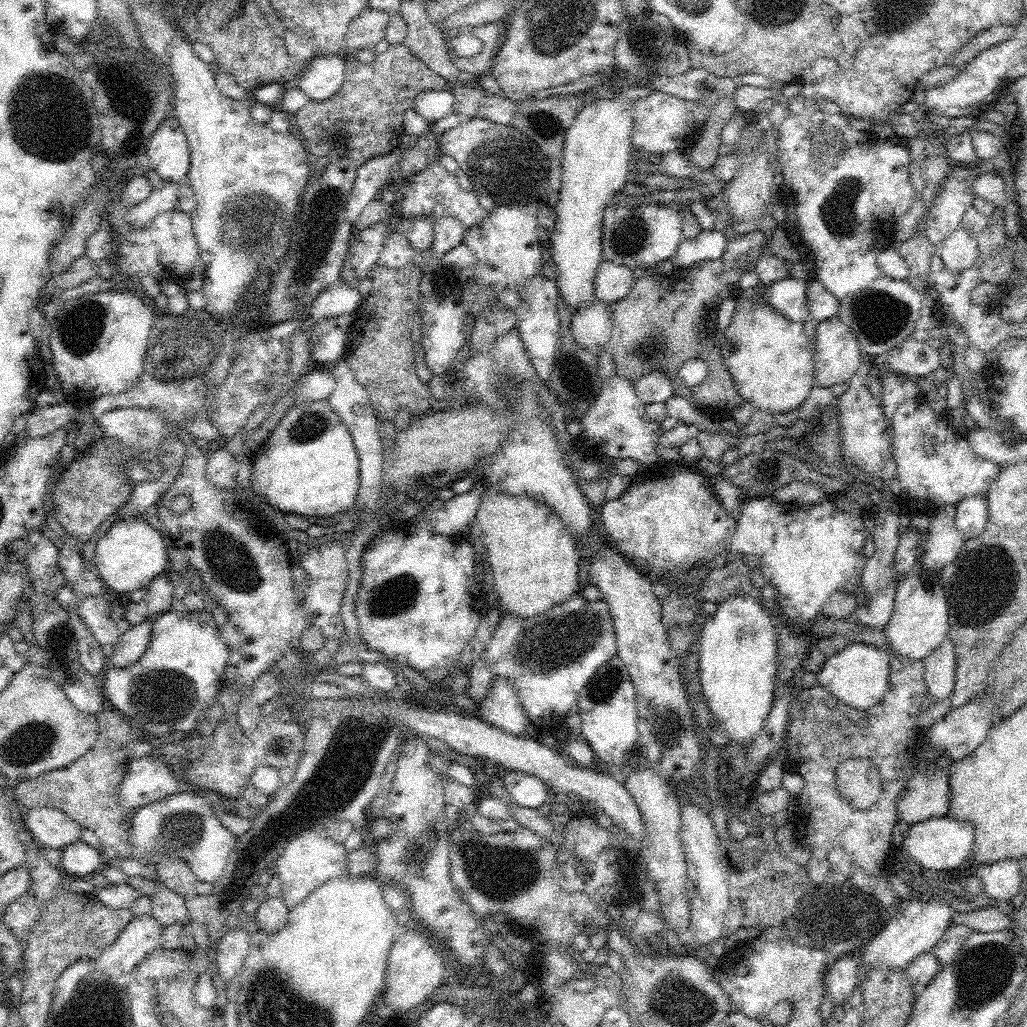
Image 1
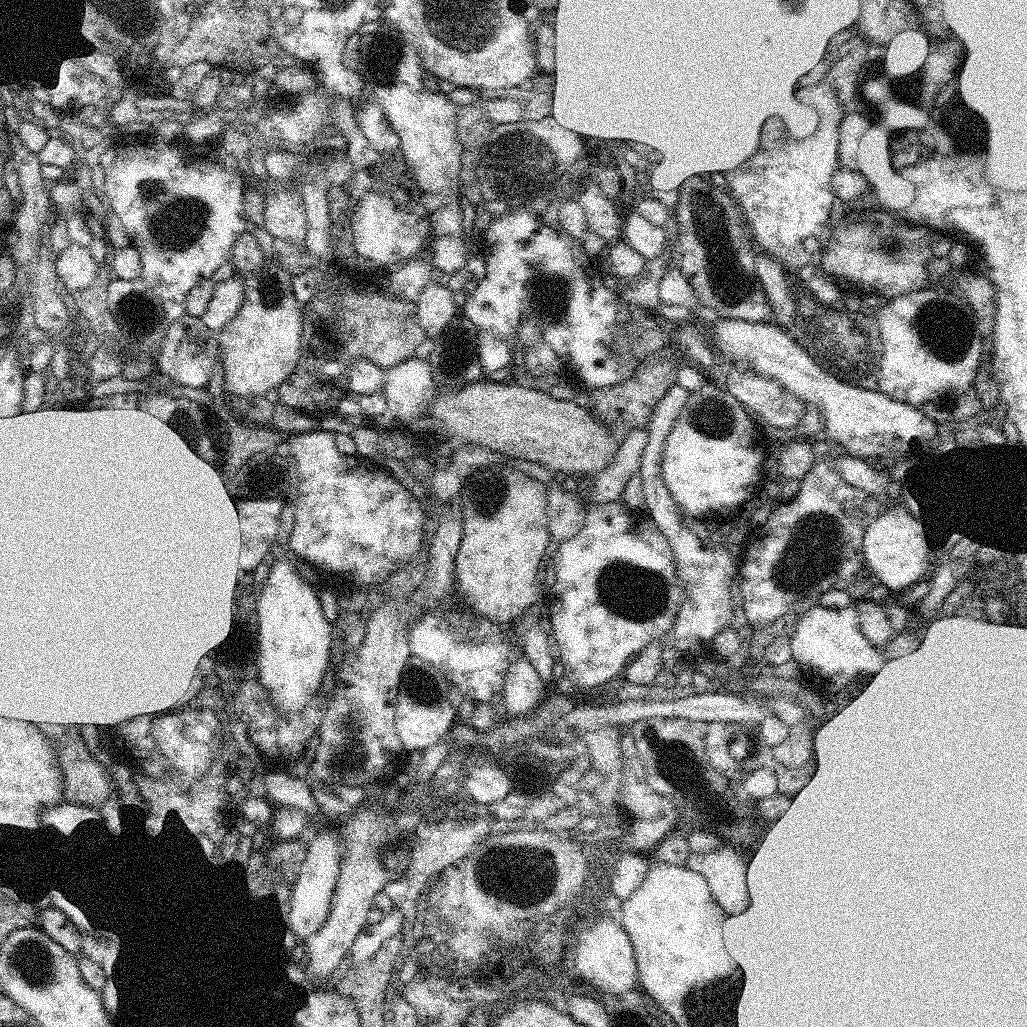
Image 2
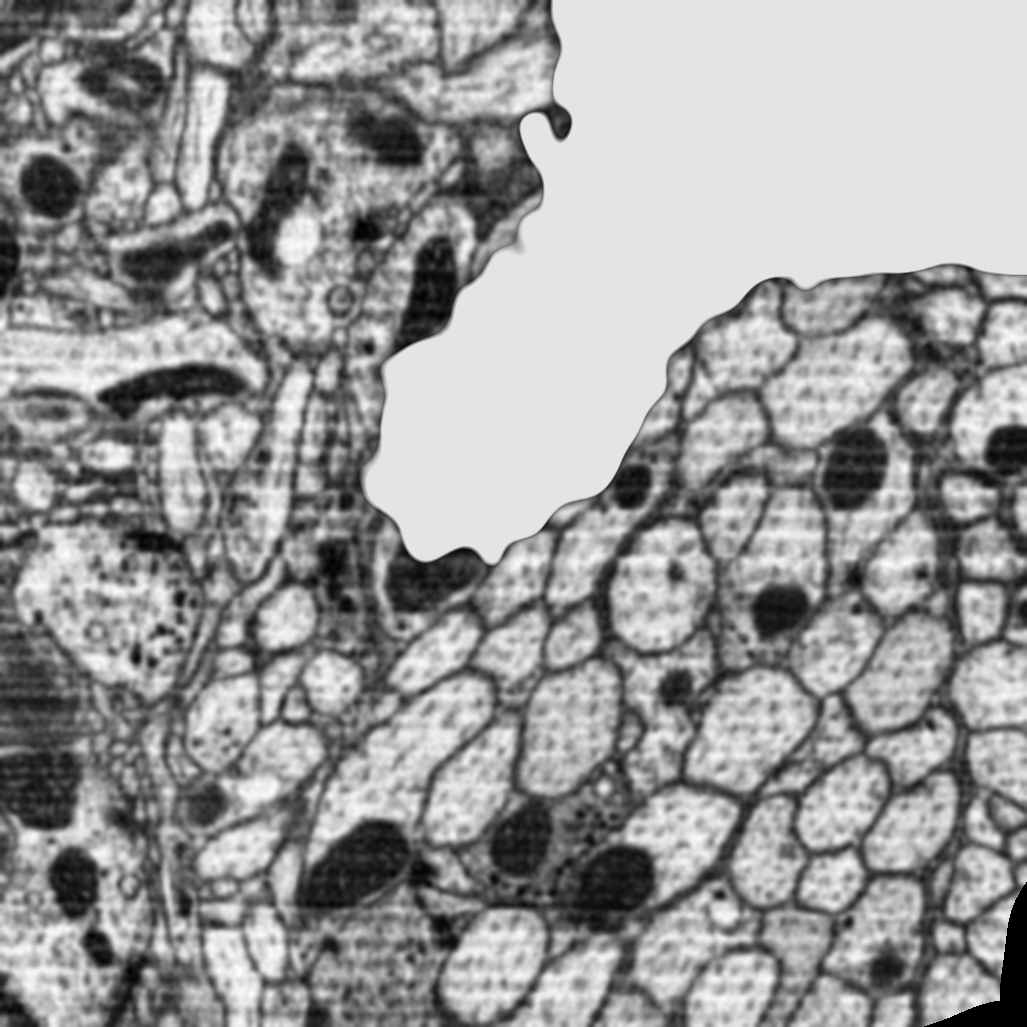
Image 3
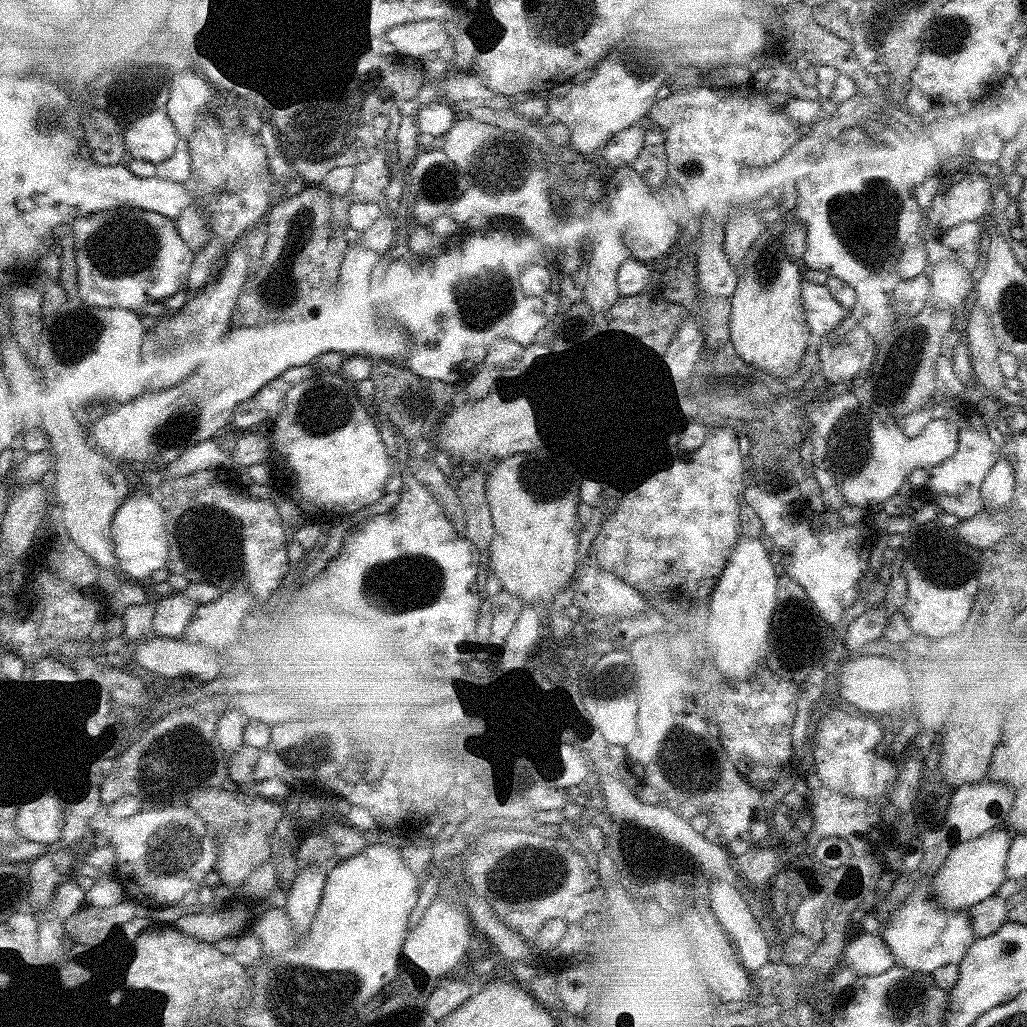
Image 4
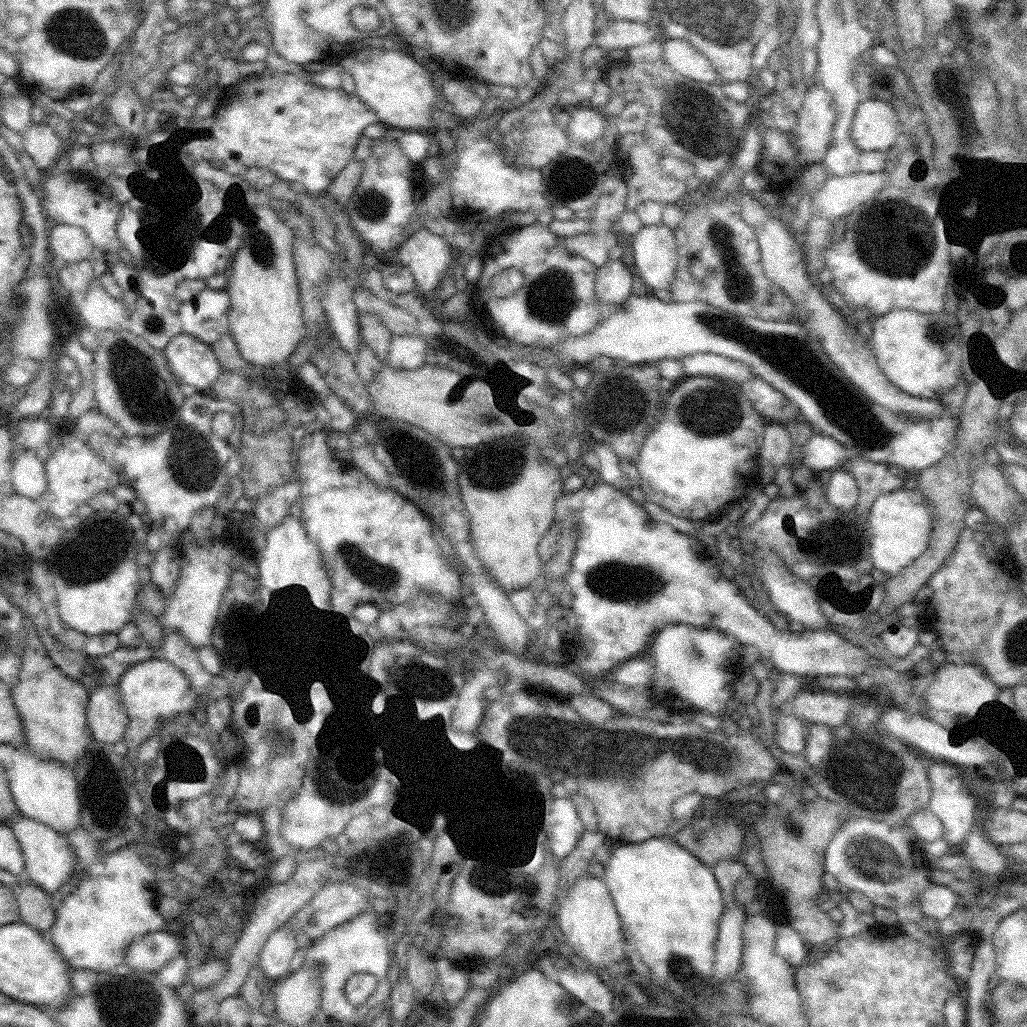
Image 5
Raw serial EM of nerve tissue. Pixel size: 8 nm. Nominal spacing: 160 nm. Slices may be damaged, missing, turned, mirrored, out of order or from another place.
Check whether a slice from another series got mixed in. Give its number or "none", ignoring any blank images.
3

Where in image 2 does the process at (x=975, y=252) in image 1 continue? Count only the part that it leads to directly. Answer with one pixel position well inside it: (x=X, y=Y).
(x=74, y=267)

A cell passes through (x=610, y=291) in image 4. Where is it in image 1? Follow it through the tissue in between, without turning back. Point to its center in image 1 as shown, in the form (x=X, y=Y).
(x=592, y=328)

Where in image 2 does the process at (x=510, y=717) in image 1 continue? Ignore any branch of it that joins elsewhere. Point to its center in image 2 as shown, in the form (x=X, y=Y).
(x=523, y=689)

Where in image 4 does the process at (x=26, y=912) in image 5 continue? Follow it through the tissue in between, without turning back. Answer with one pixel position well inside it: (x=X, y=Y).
(x=987, y=917)

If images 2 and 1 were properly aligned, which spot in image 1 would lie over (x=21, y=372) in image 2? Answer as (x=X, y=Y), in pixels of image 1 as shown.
(x=1005, y=372)

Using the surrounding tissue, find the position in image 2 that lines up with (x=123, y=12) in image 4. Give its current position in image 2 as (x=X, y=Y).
(x=894, y=9)

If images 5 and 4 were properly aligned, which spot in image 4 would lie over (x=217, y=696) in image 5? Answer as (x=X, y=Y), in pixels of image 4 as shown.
(x=818, y=693)

